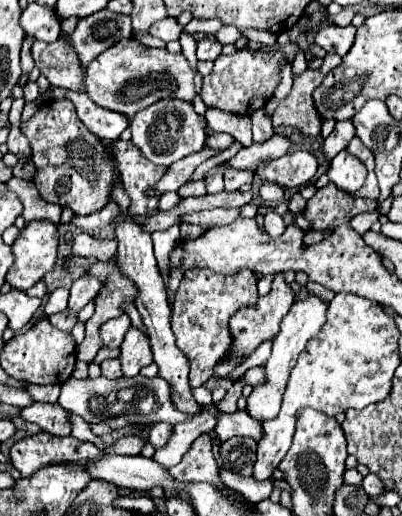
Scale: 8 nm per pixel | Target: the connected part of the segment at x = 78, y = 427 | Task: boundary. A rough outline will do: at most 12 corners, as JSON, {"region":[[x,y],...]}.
{"region":[[69,415],[73,425],[73,437],[91,441],[99,449],[105,441],[97,437],[83,419]]}

